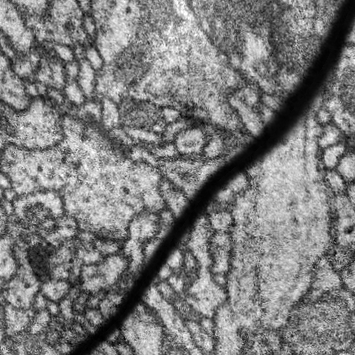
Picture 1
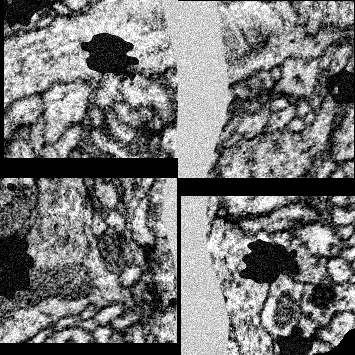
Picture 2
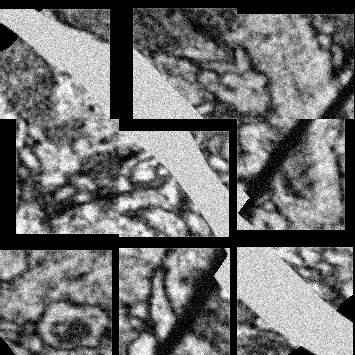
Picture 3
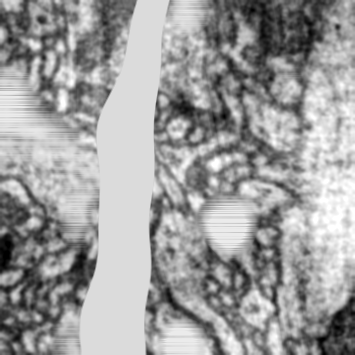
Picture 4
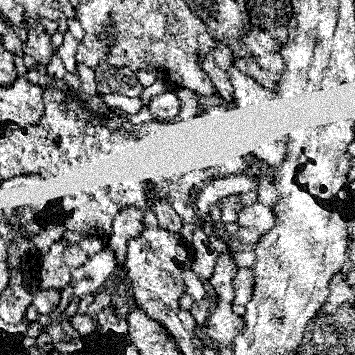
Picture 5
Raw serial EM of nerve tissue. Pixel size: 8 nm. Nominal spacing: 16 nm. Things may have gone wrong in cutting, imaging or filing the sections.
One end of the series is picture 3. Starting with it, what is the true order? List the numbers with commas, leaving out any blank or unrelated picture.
3, 2, 4, 1, 5

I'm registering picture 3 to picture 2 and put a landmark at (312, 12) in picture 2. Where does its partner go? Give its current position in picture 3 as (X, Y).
(348, 257)

